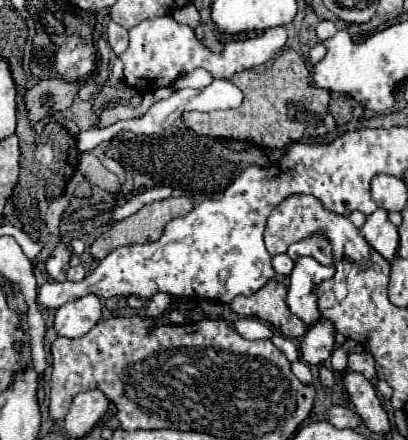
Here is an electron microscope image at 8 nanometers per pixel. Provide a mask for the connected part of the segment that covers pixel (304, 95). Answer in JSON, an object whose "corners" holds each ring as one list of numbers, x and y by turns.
{"corners":[[283,48,271,62,271,66,261,70,245,70,235,74,235,82,243,92,243,102,235,110,215,110,215,112,185,112,185,124,199,136,225,138,225,140,249,140,269,148,285,148,297,142,309,126,313,134,325,134,335,128,335,118,329,114,327,106,331,100,329,90,317,90,309,84,309,76,303,76,303,58,293,48]]}

